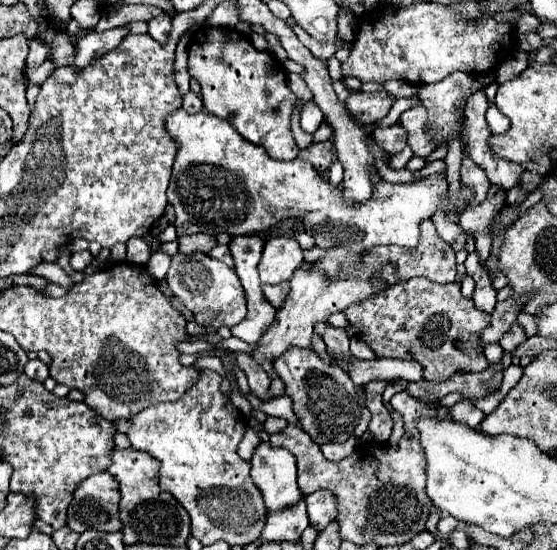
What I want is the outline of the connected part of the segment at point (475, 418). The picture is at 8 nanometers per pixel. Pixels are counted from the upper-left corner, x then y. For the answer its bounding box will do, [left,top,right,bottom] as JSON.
[451,399,485,427]

